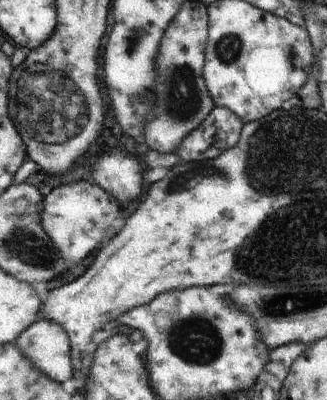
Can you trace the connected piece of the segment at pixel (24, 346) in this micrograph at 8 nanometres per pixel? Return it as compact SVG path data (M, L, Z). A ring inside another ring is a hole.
M40 318L18 336L16 347L46 377L64 383L74 377L70 341L62 325Z

